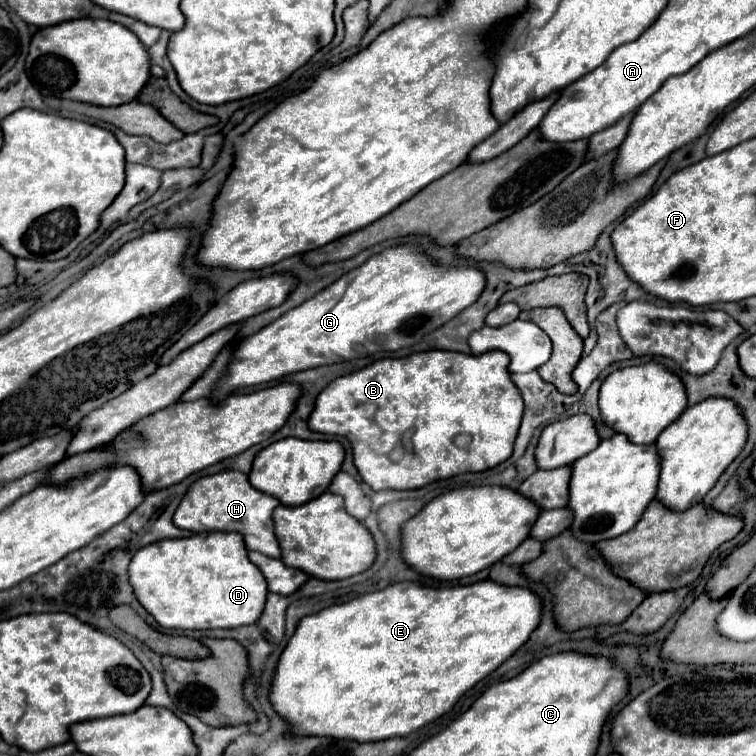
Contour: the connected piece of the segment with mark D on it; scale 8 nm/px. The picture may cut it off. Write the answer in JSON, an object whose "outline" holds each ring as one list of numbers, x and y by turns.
{"outline":[[200,533,142,547,130,563,130,583,142,607,166,629,236,629,262,617,268,585,248,559,238,533]]}

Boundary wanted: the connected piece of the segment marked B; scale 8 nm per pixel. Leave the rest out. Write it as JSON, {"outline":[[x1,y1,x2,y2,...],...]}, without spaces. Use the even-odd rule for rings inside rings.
{"outline":[[432,349,402,359,380,359,360,371,338,377,318,395,308,427,318,433,346,437,352,445,354,465,360,477,374,491,418,489,438,479,466,471,484,471,506,461,512,455,522,409,522,395,510,379,506,353,488,351,484,355,468,355],[462,433,470,437,470,443,464,447,456,443,456,437]]}

